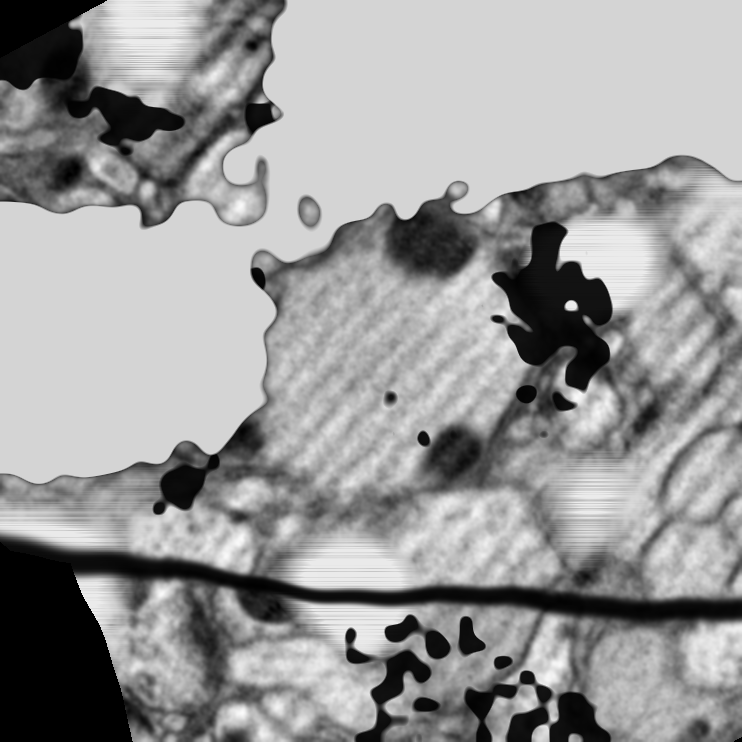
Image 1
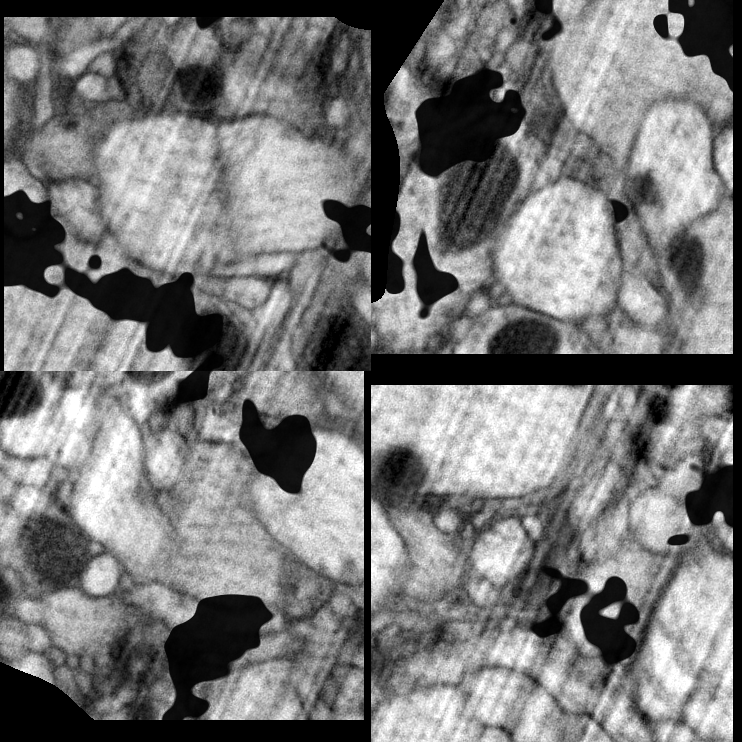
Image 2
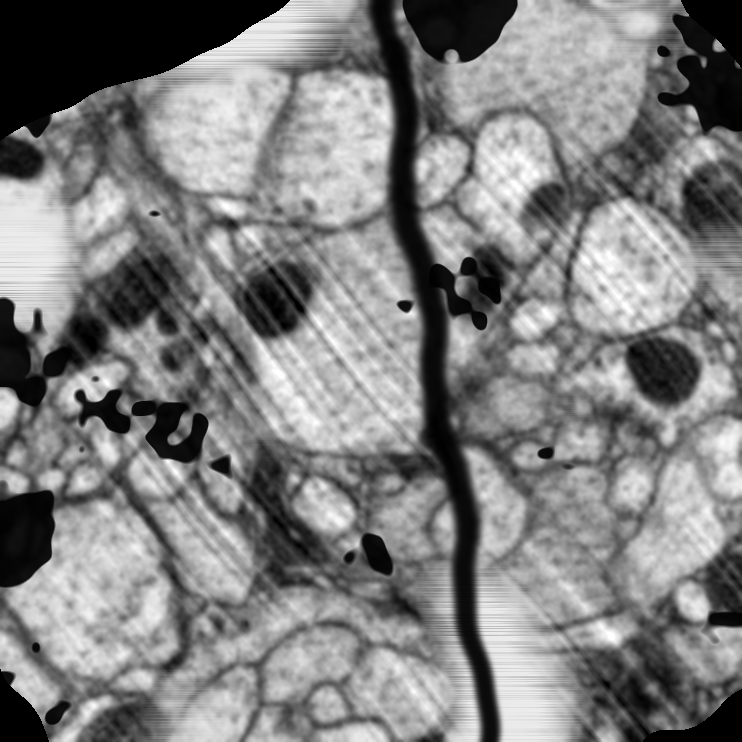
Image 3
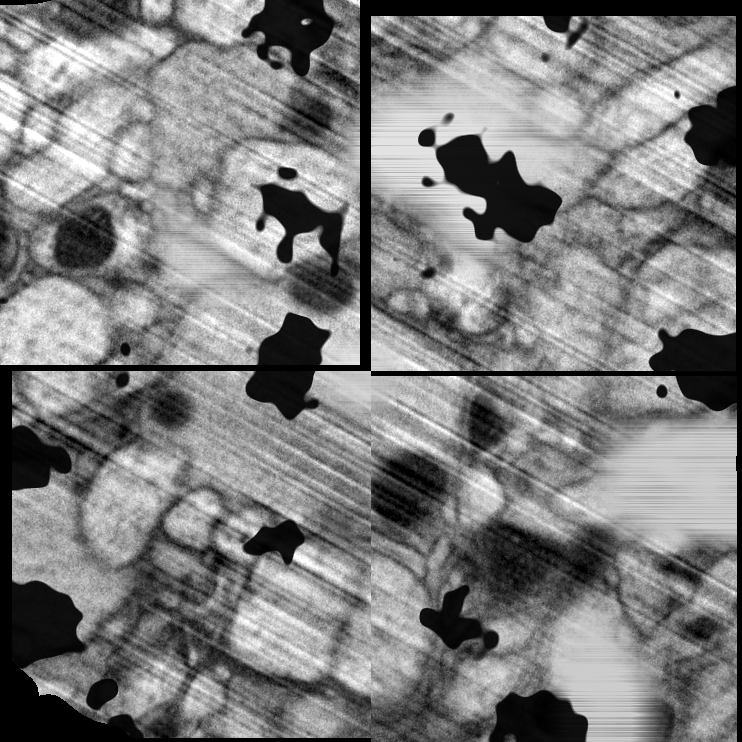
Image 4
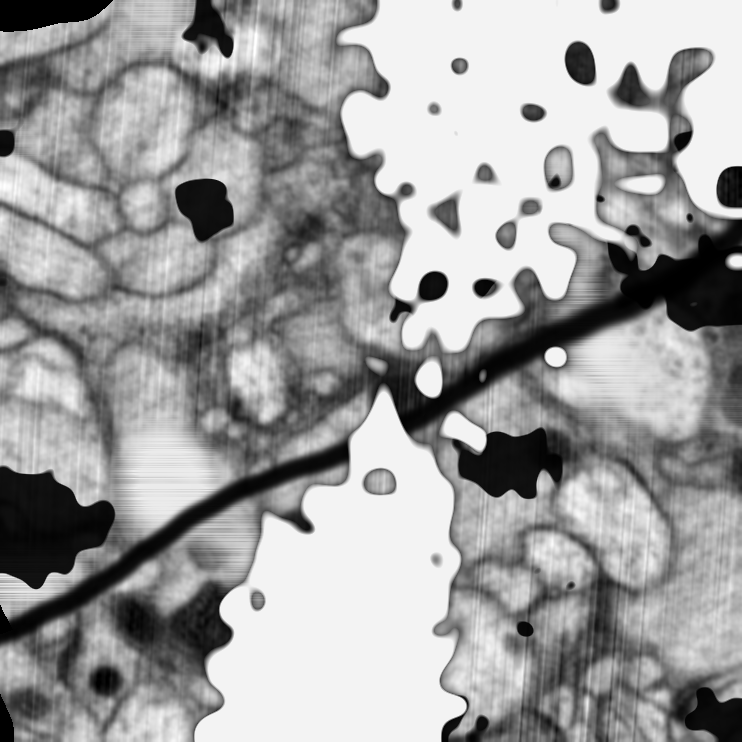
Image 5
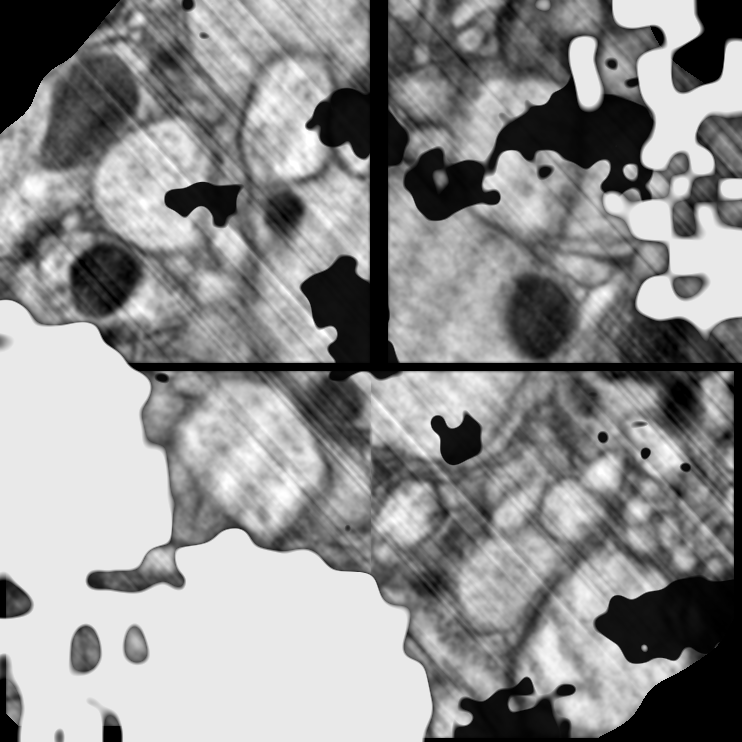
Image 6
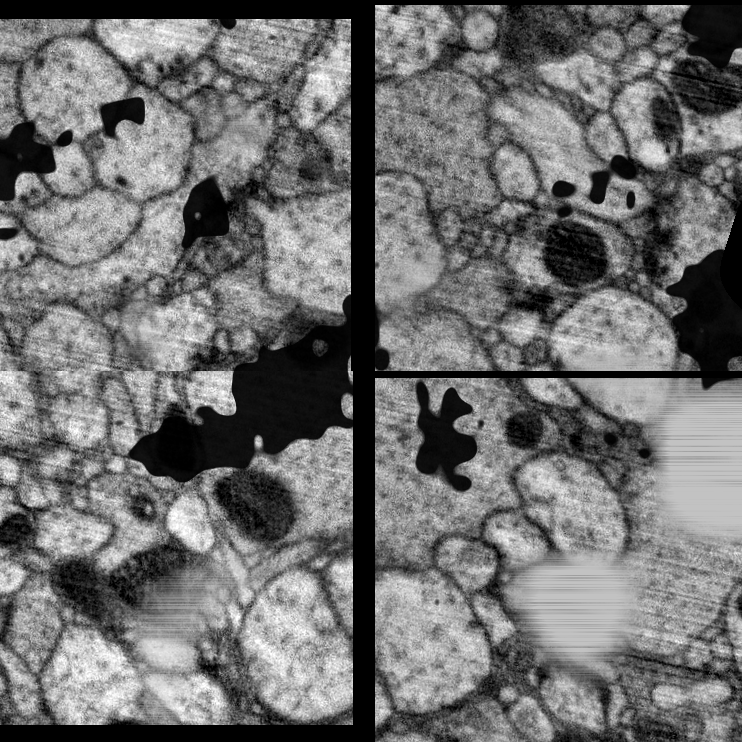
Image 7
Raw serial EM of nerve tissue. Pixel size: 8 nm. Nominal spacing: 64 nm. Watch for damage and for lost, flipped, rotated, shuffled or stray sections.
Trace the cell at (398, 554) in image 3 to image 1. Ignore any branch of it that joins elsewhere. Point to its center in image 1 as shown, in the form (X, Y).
(545, 468)

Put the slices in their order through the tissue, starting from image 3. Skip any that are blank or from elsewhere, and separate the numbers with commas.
3, 2, 6, 5, 1, 7, 4

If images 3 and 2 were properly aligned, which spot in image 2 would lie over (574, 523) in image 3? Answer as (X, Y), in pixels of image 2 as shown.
(218, 504)

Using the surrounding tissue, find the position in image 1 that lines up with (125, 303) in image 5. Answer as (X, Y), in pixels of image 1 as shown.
(730, 412)

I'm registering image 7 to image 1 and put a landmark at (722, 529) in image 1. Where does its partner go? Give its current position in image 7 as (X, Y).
(89, 176)

